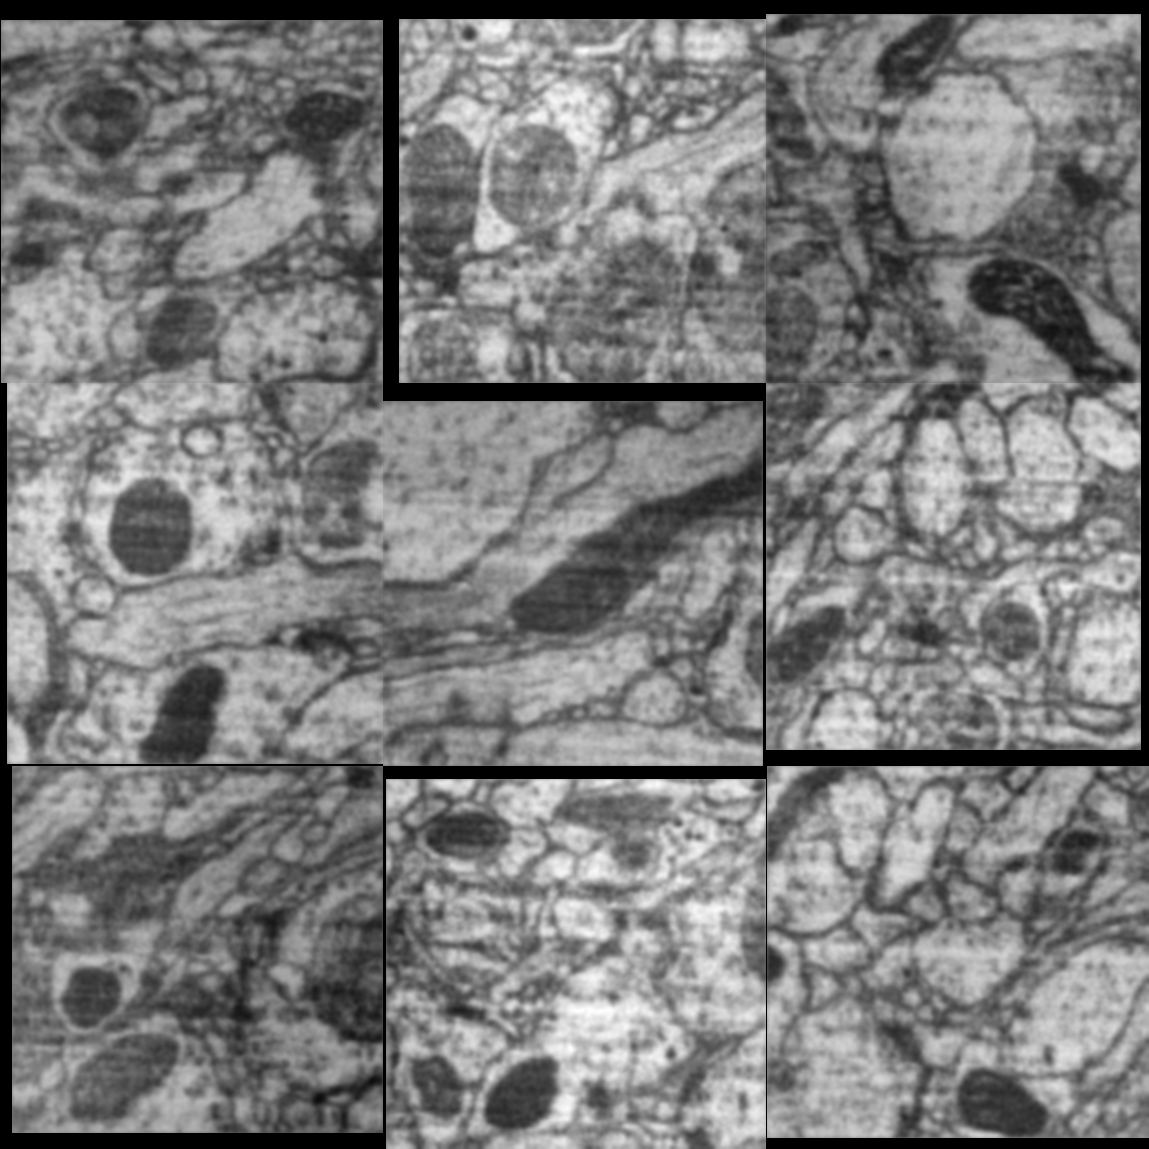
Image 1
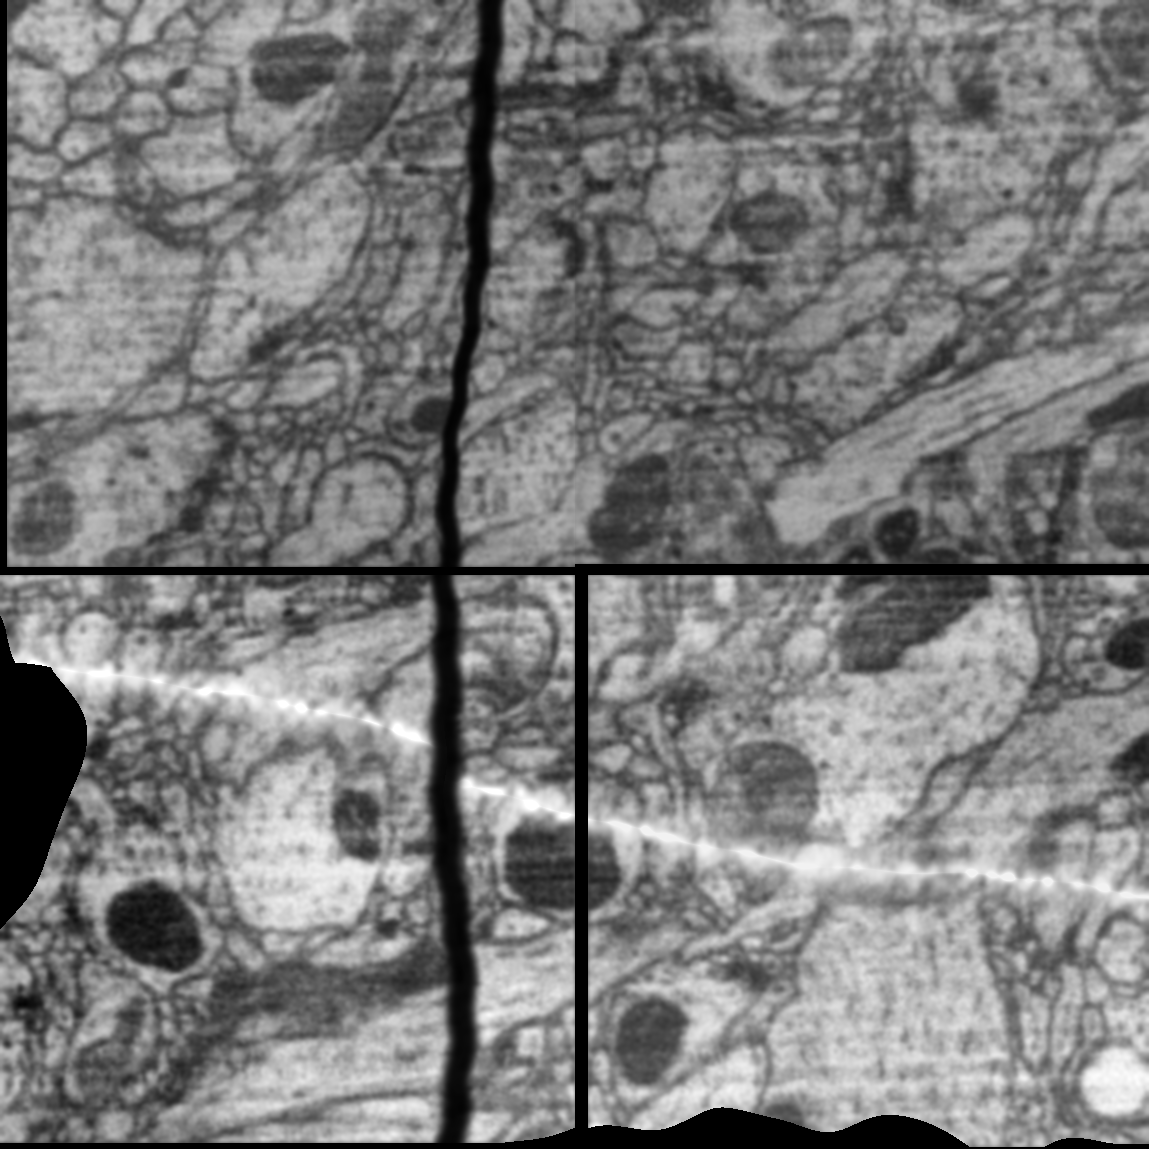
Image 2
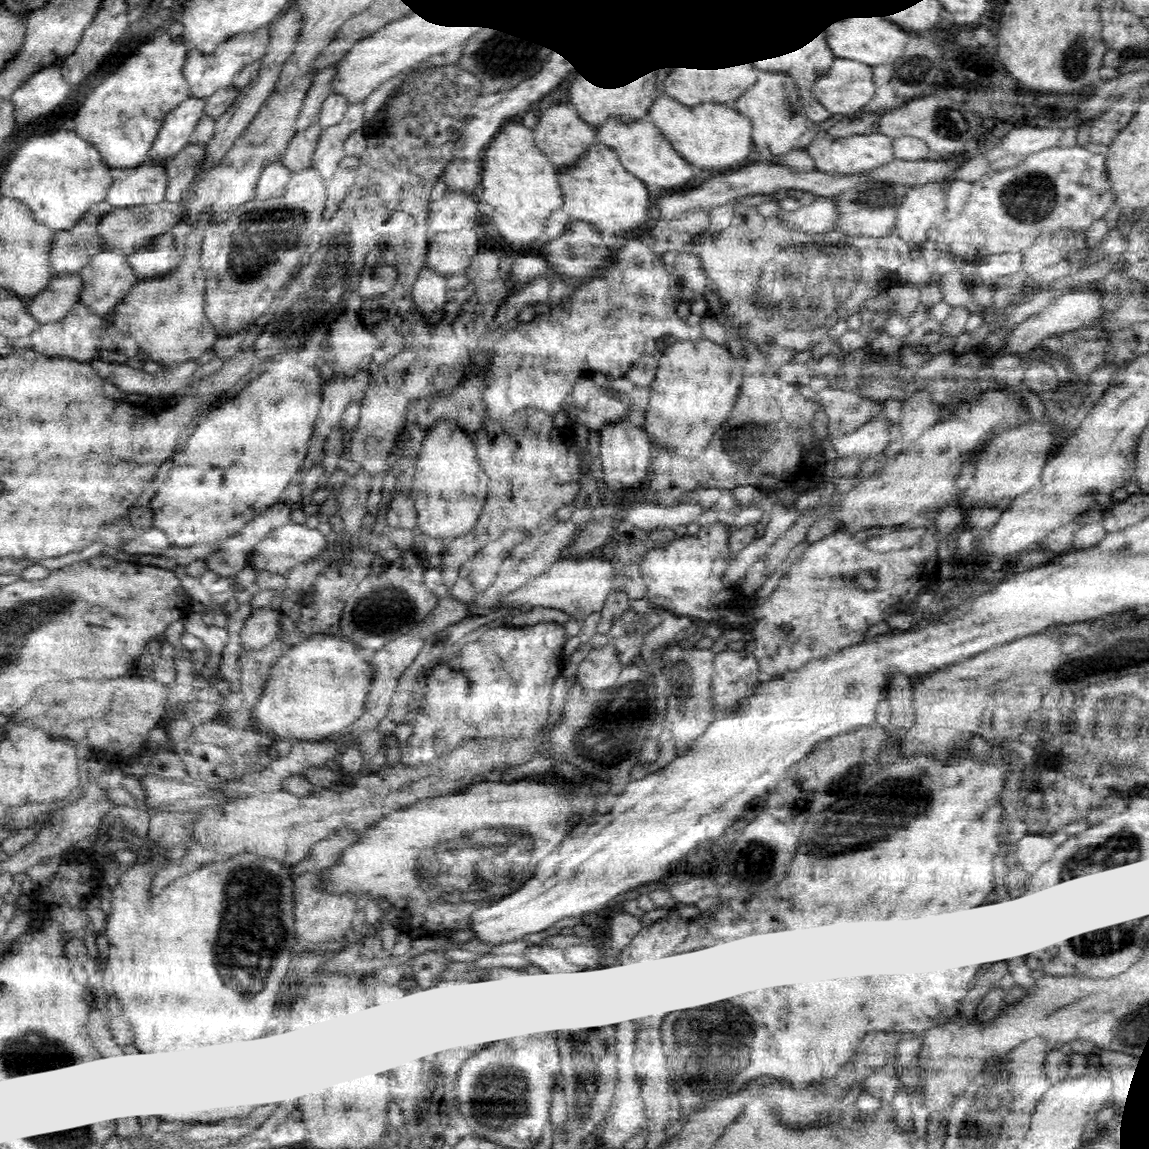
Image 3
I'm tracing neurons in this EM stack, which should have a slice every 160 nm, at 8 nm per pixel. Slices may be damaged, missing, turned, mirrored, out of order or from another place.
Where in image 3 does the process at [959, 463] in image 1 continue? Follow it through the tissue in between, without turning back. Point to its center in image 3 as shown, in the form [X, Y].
[522, 186]

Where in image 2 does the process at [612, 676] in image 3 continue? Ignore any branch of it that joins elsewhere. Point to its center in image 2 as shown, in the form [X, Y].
[614, 437]

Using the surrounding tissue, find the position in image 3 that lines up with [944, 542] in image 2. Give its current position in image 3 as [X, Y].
[910, 768]

